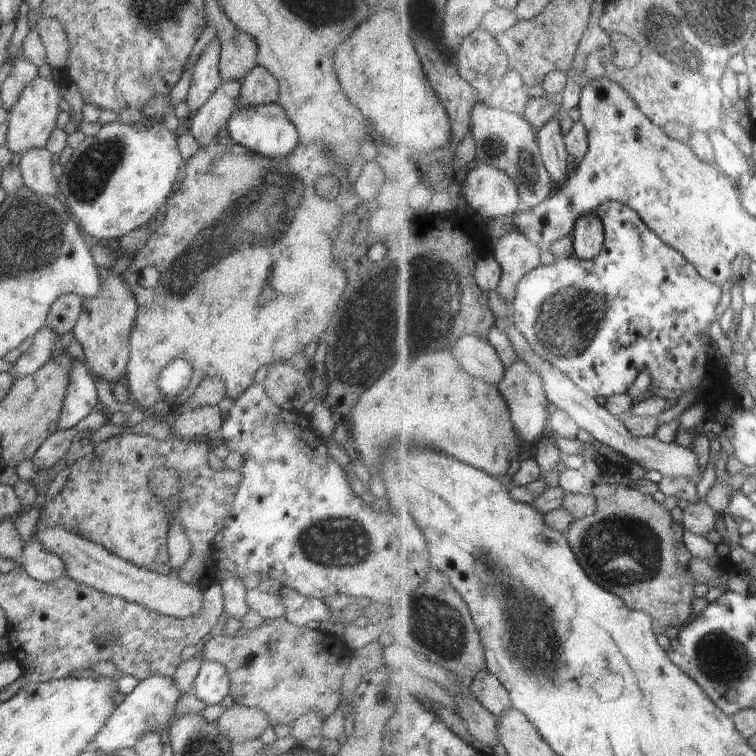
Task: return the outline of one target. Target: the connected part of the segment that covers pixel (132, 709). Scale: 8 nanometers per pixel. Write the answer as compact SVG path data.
M154 676L141 680L130 694L124 697L110 715L104 728L94 737L88 746L92 749L100 749L105 753L111 753L118 749L133 747L143 734L156 731L159 735L166 728L166 724L176 718L174 710L182 693L173 677Z

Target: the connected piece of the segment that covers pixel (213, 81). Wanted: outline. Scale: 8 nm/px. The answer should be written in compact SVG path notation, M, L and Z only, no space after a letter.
M218 37L201 51L192 71L187 103L191 113L196 112L222 82L219 73L219 52L221 42Z

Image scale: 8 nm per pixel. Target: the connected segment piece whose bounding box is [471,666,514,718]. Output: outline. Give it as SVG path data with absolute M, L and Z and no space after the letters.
M488 666L471 681L471 689L480 702L498 718L501 718L503 712L510 707L514 707L510 691L497 677L497 674L489 670Z

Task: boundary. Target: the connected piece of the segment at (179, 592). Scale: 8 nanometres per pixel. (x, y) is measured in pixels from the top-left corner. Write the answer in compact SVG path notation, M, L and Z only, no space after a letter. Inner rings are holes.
M37 526L34 538L48 552L55 554L65 566L65 574L80 584L89 586L107 595L125 598L147 606L149 609L174 618L194 616L201 609L203 591L200 588L183 583L171 570L167 575L129 563L107 552L101 545L87 541L76 533L62 527L42 529Z

